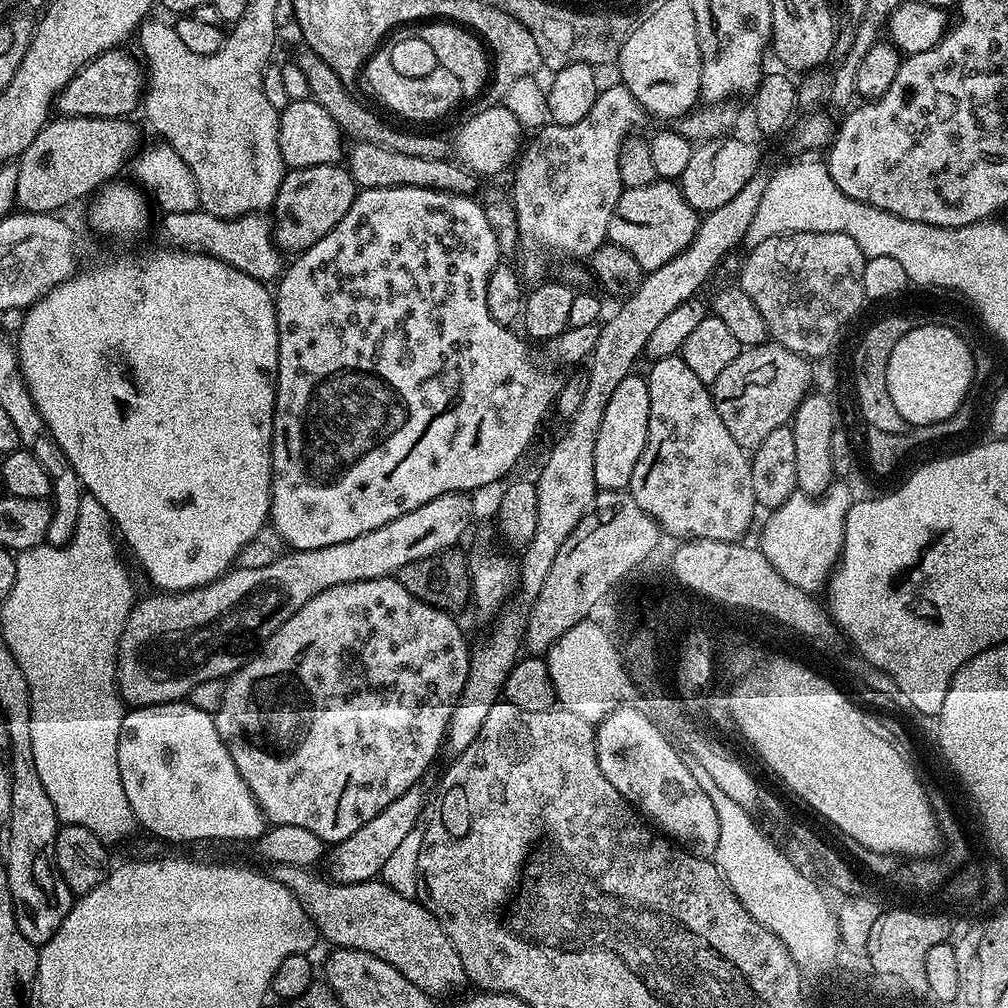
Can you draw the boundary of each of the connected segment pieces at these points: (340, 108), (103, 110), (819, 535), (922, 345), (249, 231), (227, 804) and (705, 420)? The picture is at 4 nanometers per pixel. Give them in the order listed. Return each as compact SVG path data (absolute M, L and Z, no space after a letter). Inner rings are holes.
M307 50L301 52L302 54L296 58L296 63L302 70L302 74L306 76L312 99L330 114L345 137L353 136L351 138L353 141L382 146L382 150L398 150L398 154L411 154L414 158L449 159L450 144L448 140L444 141L440 136L419 136L416 132L399 132L398 129L391 128L382 117L375 116L362 101L352 97L353 89L349 85L343 84L334 70L322 61L322 58L318 58L316 54Z
M124 50L103 52L98 58L84 65L70 78L68 85L61 90L54 101L54 108L60 116L89 116L90 118L128 118L132 111L142 104L142 93L146 87L146 76L135 55L127 56Z
M842 480L833 481L831 487L818 497L798 490L782 507L769 513L758 547L774 570L778 570L786 582L798 586L798 590L819 593L819 588L827 585L828 577L840 559L840 551L844 548L846 514L854 503L854 495L844 483Z
M920 322L917 323L894 345L890 350L890 358L886 366L886 386L890 398L894 402L894 410L902 414L902 418L909 426L916 428L925 427L928 423L942 422L954 414L964 400L969 399L973 383L973 349L955 332L948 328L944 322Z
M203 210L169 212L163 217L164 236L168 239L165 241L180 250L218 258L255 280L276 282L286 268L286 260L283 260L285 257L274 239L273 221L266 217L264 214L253 214L227 220Z
M174 700L171 704L148 704L144 708L133 707L125 711L118 738L118 770L122 774L122 790L126 790L126 798L130 802L130 810L134 810L137 825L160 840L169 840L172 844L192 844L195 840L252 840L256 842L266 831L264 811L258 806L254 794L250 794L250 786L246 786L242 774L238 774L238 766L234 766L234 758L230 758L230 750L226 742L222 742L222 734L218 734L215 715L206 710L198 710L198 706L184 700Z
M677 354L675 356L667 356L661 360L651 361L652 369L646 372L648 381L648 389L650 390L650 422L648 423L648 437L646 438L646 446L642 450L642 458L638 458L638 466L634 466L634 474L630 478L627 491L630 492L638 506L646 512L646 514L657 521L661 529L665 533L668 532L672 536L680 536L676 538L687 538L690 540L731 540L739 541L740 536L752 524L752 515L758 512L758 505L754 498L754 486L750 483L750 466L752 461L749 453L742 446L738 446L738 442L734 442L734 437L730 435L730 430L726 430L726 426L722 423L722 418L718 418L718 410L712 401L712 393L709 385L702 382L702 378L698 378L698 374L694 374L694 370L690 370L690 366L686 366L684 357Z

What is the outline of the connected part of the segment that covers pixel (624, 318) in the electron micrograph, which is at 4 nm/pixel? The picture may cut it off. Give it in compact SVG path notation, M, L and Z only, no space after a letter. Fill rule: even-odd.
M757 174L730 198L730 202L718 206L718 210L707 213L696 228L694 238L682 254L678 254L666 262L666 266L658 266L653 272L647 273L644 281L638 286L634 295L627 297L624 304L608 321L600 324L598 342L587 361L589 386L583 395L582 406L569 419L568 429L557 440L556 445L548 452L544 460L544 469L534 483L538 490L538 526L534 538L527 541L524 558L518 564L518 588L528 598L535 598L538 590L542 590L542 582L546 582L546 574L550 574L550 566L562 550L562 542L570 538L570 534L587 516L595 502L597 487L594 482L594 446L598 442L598 430L602 430L602 414L606 414L606 402L610 402L618 382L633 371L636 359L644 356L644 347L654 334L654 329L666 319L666 314L682 302L693 299L696 292L712 276L712 271L724 260L724 255L737 243L743 241L750 221L758 210L758 202L762 202L762 194L766 194L769 177Z

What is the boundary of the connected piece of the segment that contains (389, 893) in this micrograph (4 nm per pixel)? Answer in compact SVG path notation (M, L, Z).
M273 864L270 868L270 875L302 902L317 933L323 939L325 936L329 945L362 950L374 954L374 958L382 958L382 962L390 962L398 974L433 998L441 998L466 984L458 950L454 950L438 918L434 918L432 911L419 899L403 897L380 878L357 884L337 884L327 879L312 880L310 873L308 868L292 865Z

